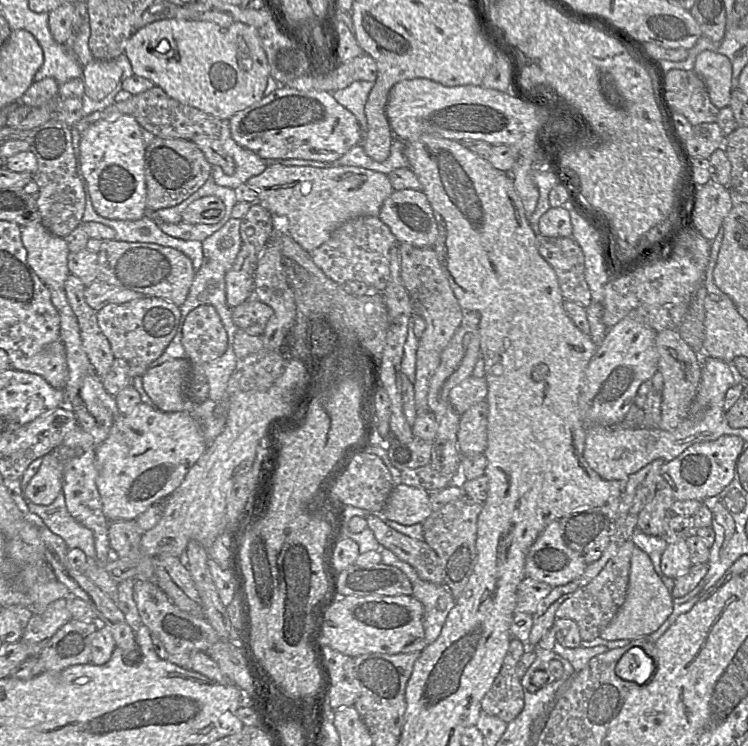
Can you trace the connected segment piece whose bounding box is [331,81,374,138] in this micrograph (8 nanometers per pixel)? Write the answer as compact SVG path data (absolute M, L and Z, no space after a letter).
M354 81L344 89L331 92L335 100L357 118L362 129L362 138L367 126L365 105L373 84L374 82L369 81Z

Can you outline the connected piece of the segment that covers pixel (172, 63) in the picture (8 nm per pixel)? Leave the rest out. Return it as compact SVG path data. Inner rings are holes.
M158 20L136 30L127 41L123 54L129 59L135 75L152 81L171 98L220 120L229 120L237 112L260 101L265 96L270 76L267 56L257 31L242 22L222 27L209 21ZM162 40L167 40L172 46L165 54L157 52L157 46Z

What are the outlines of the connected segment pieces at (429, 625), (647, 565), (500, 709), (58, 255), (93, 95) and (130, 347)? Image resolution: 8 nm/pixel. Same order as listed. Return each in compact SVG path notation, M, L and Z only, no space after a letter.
M385 547L377 550L382 556L382 563L400 569L412 585L412 596L424 609L423 627L427 645L434 642L441 633L445 620L454 604L454 597L443 585L421 579L408 563L400 560Z
M635 546L630 561L626 599L614 619L601 631L599 637L613 641L635 640L650 636L668 619L673 612L674 605L674 597L658 576L650 557Z
M516 638L510 641L502 667L481 701L481 711L506 723L514 720L524 707L524 689L517 676L517 665L527 647Z
M40 222L21 226L27 262L40 279L52 288L64 288L70 275L66 240L52 234Z
M92 60L83 67L85 93L92 100L102 100L121 83L122 74L116 60Z
M142 296L123 304L108 304L96 313L99 327L108 339L114 357L146 365L151 365L164 353L174 339L181 320L179 306L151 296Z

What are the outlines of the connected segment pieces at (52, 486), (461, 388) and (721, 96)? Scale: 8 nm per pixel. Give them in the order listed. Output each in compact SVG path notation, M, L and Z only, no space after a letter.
M57 449L42 457L36 474L25 486L24 496L36 505L51 504L62 491L63 461Z
M470 376L450 391L449 403L457 414L462 415L476 403L485 400L487 393L485 378Z
M702 51L696 57L693 72L703 80L709 97L718 109L729 106L732 83L730 60L716 51Z

